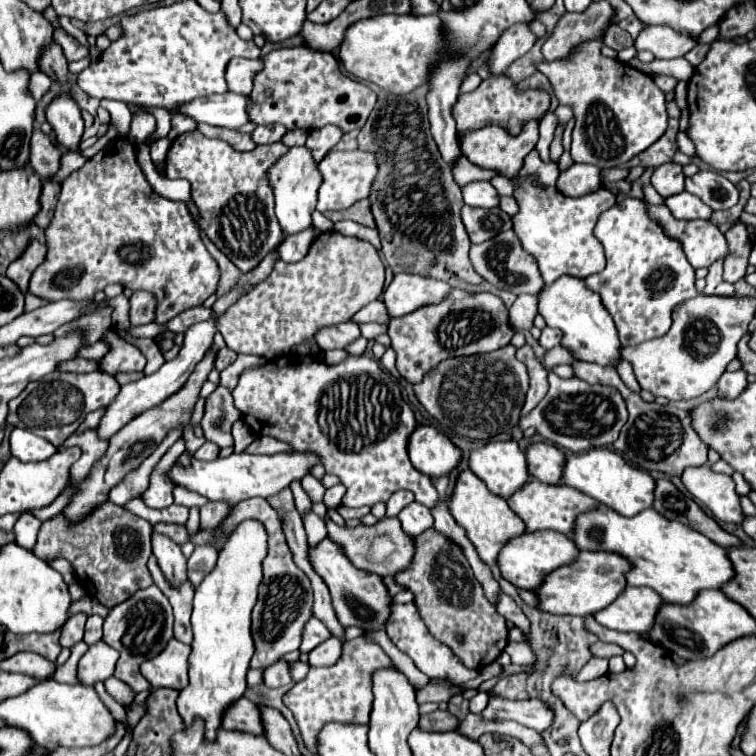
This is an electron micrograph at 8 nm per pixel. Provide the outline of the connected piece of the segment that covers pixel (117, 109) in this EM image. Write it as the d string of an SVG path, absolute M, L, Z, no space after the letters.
M101 101L101 107L105 107L111 113L111 123L117 127L119 135L127 135L129 123L131 123L131 113L129 113L127 105L123 105L119 101Z

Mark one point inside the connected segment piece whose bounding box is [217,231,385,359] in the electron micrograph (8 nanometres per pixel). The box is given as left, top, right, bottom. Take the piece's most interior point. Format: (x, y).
(339, 275)

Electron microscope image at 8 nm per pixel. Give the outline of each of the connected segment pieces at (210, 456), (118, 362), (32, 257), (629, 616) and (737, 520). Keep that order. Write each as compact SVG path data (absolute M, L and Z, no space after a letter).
M205 443L193 457L197 457L197 459L203 459L203 461L213 461L213 459L217 459L219 457L219 447L215 445L215 443Z
M113 329L107 331L105 339L111 343L111 351L99 361L101 371L115 375L121 371L143 371L145 355L131 343L123 341Z
M31 239L29 247L25 247L25 251L13 263L9 263L7 277L15 279L15 283L21 287L21 291L27 293L29 277L43 263L45 253L47 253L47 247L41 245L37 239Z
M627 585L623 595L615 599L609 607L603 611L597 611L593 617L599 625L615 631L635 631L645 635L653 621L655 613L661 605L659 595L651 591L649 587L631 587Z
M707 465L703 467L689 467L683 471L681 481L685 483L687 491L701 499L705 507L725 523L741 525L745 515L739 503L739 495L735 491L735 483L729 475L715 473Z

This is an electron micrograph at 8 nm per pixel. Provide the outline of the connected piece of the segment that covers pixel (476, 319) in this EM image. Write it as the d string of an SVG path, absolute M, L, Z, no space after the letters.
M451 289L451 295L447 295L443 303L419 307L419 311L411 311L411 315L391 319L387 335L397 353L397 371L409 383L419 383L425 373L447 357L491 353L507 345L515 335L515 329L511 327L505 303L497 295Z

